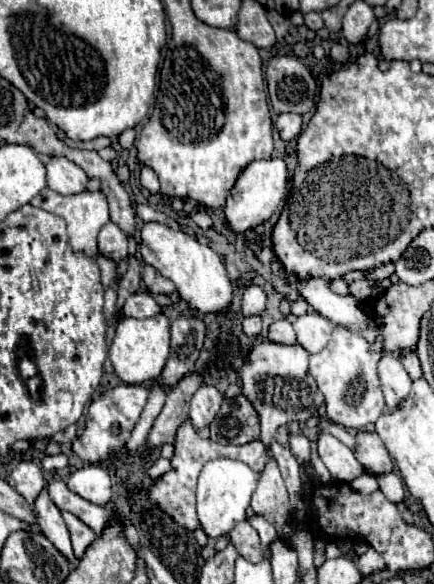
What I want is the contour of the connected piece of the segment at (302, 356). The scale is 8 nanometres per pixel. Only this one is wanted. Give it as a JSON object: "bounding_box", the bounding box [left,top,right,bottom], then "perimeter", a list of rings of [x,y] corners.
{"bounding_box":[239,341,323,447],"perimeter":[[[263,341],[253,347],[245,365],[239,371],[243,383],[243,395],[249,395],[253,407],[257,407],[261,419],[261,441],[269,447],[273,433],[281,425],[309,421],[317,415],[319,405],[323,403],[323,395],[319,393],[313,377],[307,371],[309,353],[301,345],[279,345],[271,341]]]}

